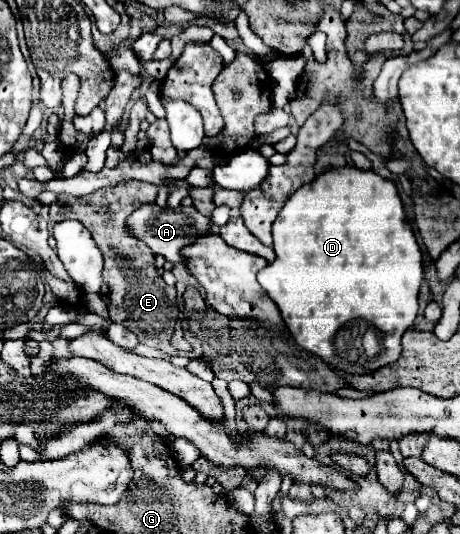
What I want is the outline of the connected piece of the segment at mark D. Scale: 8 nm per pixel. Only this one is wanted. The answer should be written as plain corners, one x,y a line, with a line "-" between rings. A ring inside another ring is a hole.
334,168
322,176
318,176
314,182
302,186
298,192
294,192
286,206
280,210
276,222
272,224
272,234
274,234
274,252
276,252
276,260
270,262
266,268
262,268
258,272
258,282
262,284
262,288
268,292
268,296
276,302
280,314
284,316
284,326
290,334
290,338
306,352
322,358
332,370
338,372
346,372
352,376
360,376
360,374
368,374
374,372
386,364
392,364
400,358
402,346
400,346
400,338
402,334
412,326
416,314
418,314
418,290
420,290
420,282
422,282
422,250
418,246
416,234
412,230
412,226
406,222
404,216
404,206
400,202
398,190
394,186
394,182
374,174
372,170
362,172
358,168
-
352,320
364,320
368,326
374,326
376,330
382,332
382,352
374,358
368,358
364,352
352,352

